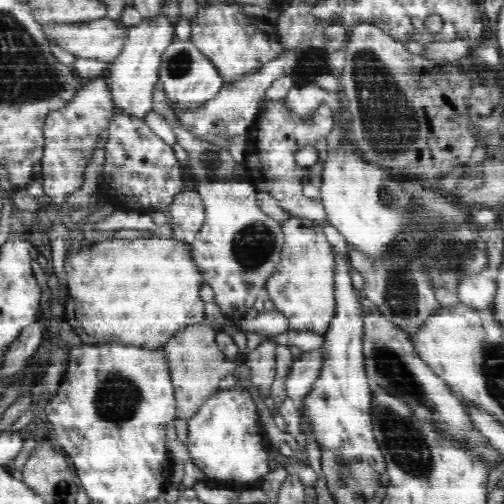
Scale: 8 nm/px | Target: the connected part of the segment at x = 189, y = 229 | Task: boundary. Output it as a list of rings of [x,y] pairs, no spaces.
[[[196,188],[178,193],[167,211],[170,212],[173,222],[189,237],[194,236],[204,225],[205,208]]]

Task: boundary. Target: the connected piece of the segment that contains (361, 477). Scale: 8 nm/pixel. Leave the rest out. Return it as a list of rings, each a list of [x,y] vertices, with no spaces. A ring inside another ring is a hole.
[[[335,253],[336,272],[336,316],[330,322],[324,335],[322,350],[324,359],[318,380],[310,388],[304,400],[304,414],[312,420],[312,430],[322,448],[330,448],[338,454],[342,462],[348,462],[352,476],[344,476],[344,484],[354,490],[362,500],[372,500],[380,488],[380,476],[387,470],[384,457],[373,435],[372,421],[372,386],[368,386],[364,374],[364,349],[362,349],[362,314],[358,309],[358,295],[352,287],[350,264],[338,253]]]

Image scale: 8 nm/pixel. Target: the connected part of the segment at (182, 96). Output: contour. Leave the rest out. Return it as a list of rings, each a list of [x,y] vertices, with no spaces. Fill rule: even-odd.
[[[175,39],[163,54],[159,71],[159,82],[166,92],[167,98],[180,110],[200,108],[218,95],[225,83],[215,65],[191,42],[191,40]]]

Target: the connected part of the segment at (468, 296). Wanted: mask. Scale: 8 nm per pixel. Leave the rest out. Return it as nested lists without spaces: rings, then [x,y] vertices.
[[[484,271],[474,276],[462,277],[457,286],[460,303],[482,310],[494,302],[496,279],[493,274]]]

